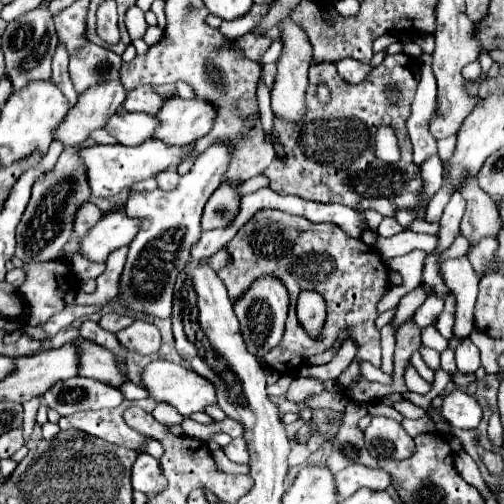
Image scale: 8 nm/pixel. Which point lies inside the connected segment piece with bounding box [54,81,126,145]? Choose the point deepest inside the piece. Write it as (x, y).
(95, 105)

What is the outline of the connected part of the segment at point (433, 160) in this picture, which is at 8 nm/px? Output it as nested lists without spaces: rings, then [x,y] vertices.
[[[438,155],[430,157],[430,161],[426,159],[426,163],[420,167],[420,175],[424,181],[424,189],[422,189],[422,199],[428,205],[430,199],[436,195],[436,191],[442,185],[442,161]]]

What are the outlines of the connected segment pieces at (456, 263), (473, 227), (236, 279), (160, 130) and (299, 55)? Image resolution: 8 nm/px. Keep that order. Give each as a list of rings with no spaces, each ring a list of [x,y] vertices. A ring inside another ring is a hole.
[[[464,257],[446,259],[440,265],[440,273],[446,287],[456,297],[456,321],[452,331],[456,337],[468,337],[474,329],[472,311],[474,311],[476,295],[478,295],[478,281],[474,277],[472,265]]]
[[[468,177],[460,189],[466,199],[466,212],[460,229],[470,243],[482,237],[498,237],[502,229],[502,219],[496,205],[492,205],[490,197],[484,197],[484,191],[476,185],[476,181],[476,177]]]
[[[264,209],[258,211],[230,241],[224,249],[230,255],[230,263],[218,271],[218,277],[224,281],[230,301],[238,301],[262,275],[278,277],[288,289],[290,313],[286,323],[286,333],[282,343],[263,356],[265,364],[278,373],[288,373],[300,365],[302,359],[320,355],[328,345],[334,345],[342,329],[350,331],[352,341],[358,345],[356,357],[370,361],[374,367],[380,367],[380,331],[374,321],[378,317],[378,301],[390,291],[388,285],[388,267],[380,255],[360,243],[358,239],[348,237],[334,223],[312,223],[304,217],[294,217],[284,211]],[[300,291],[318,291],[328,307],[326,325],[322,331],[322,341],[310,339],[302,329],[296,317],[296,299]]]
[[[168,99],[160,113],[154,117],[160,121],[156,127],[154,139],[160,139],[168,145],[188,145],[198,137],[204,137],[212,129],[216,107],[208,101],[198,99]]]
[[[290,17],[282,21],[280,31],[282,31],[282,35],[280,35],[282,55],[276,61],[276,81],[272,87],[272,111],[284,119],[298,121],[306,113],[304,91],[308,87],[308,67],[310,67],[310,59],[312,59],[312,45],[310,45],[304,29],[300,29],[300,25],[294,23]]]

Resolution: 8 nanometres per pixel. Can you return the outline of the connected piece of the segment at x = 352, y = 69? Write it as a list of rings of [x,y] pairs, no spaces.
[[[342,59],[340,63],[336,63],[336,67],[338,67],[340,77],[344,81],[348,81],[348,83],[360,83],[372,71],[370,65],[360,63],[360,61],[354,61],[354,59]]]

